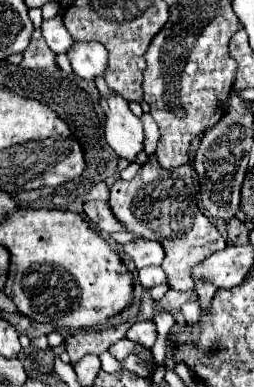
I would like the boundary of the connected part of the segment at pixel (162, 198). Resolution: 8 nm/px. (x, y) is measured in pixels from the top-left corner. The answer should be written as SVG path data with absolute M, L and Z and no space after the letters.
M150 155L150 161L138 169L138 173L132 181L120 179L110 189L110 201L108 203L114 211L114 215L118 217L118 221L126 227L126 231L142 235L144 239L154 239L154 241L162 243L162 247L166 249L166 259L162 263L162 269L166 271L172 289L178 289L178 291L192 291L194 289L194 279L190 277L192 265L198 265L204 257L226 247L226 239L218 233L218 229L210 223L210 219L204 217L204 213L200 213L200 207L196 201L198 191L200 191L200 185L198 185L196 171L192 169L192 161L188 165L176 167L176 169L164 169L156 161L156 155Z

